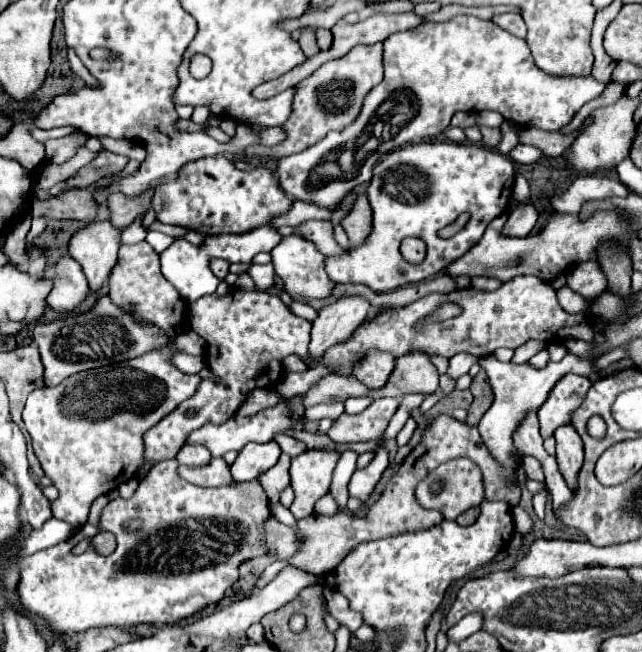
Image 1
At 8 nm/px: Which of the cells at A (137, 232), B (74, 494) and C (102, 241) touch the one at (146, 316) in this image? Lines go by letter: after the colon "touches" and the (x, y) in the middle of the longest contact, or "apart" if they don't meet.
A: touches (132, 244)
B: touches (180, 334)
C: touches (116, 263)

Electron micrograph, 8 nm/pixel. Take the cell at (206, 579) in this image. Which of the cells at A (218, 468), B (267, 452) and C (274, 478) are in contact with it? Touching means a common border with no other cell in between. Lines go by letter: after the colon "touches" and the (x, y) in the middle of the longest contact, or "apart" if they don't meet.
A: touches (200, 485)
B: touches (246, 481)
C: touches (264, 491)

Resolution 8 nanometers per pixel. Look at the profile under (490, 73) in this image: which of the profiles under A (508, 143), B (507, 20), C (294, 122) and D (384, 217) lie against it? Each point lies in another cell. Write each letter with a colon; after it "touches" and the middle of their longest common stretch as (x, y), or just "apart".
A: touches (512, 124)
B: touches (505, 30)
C: touches (357, 114)
D: touches (393, 150)

